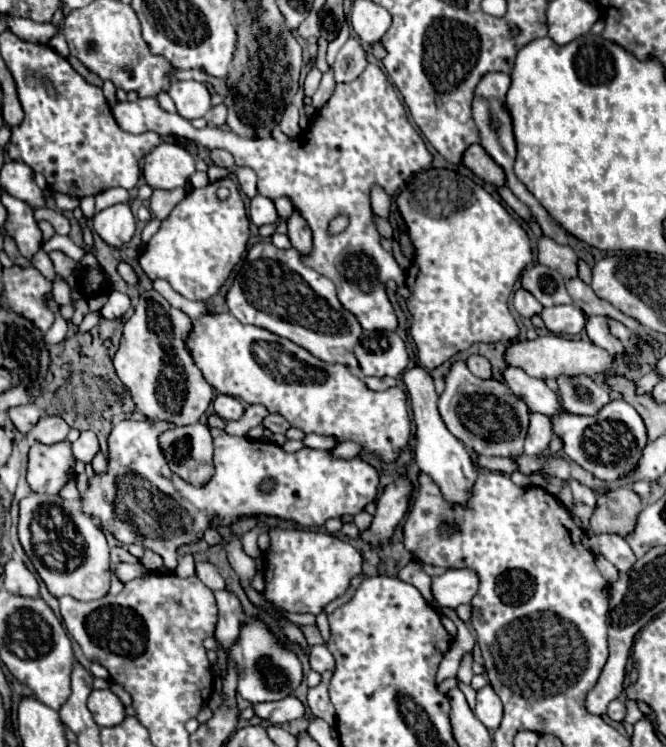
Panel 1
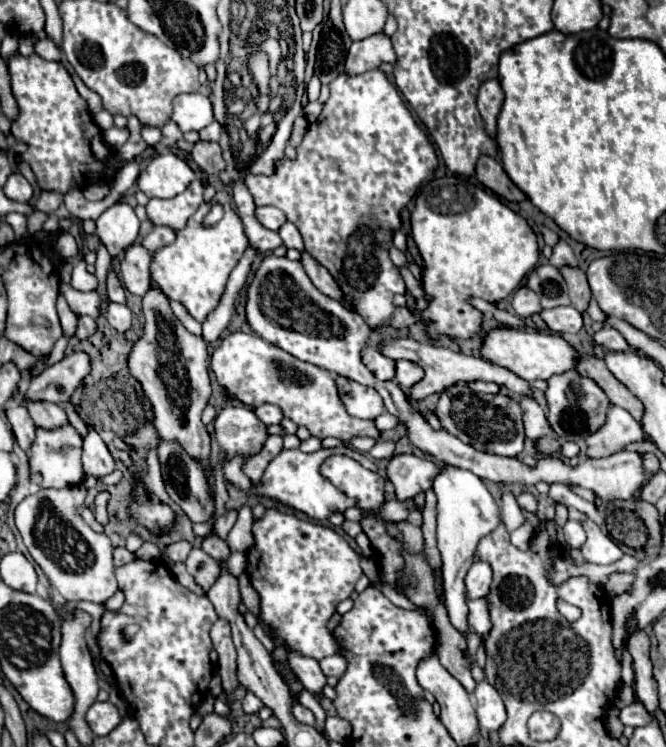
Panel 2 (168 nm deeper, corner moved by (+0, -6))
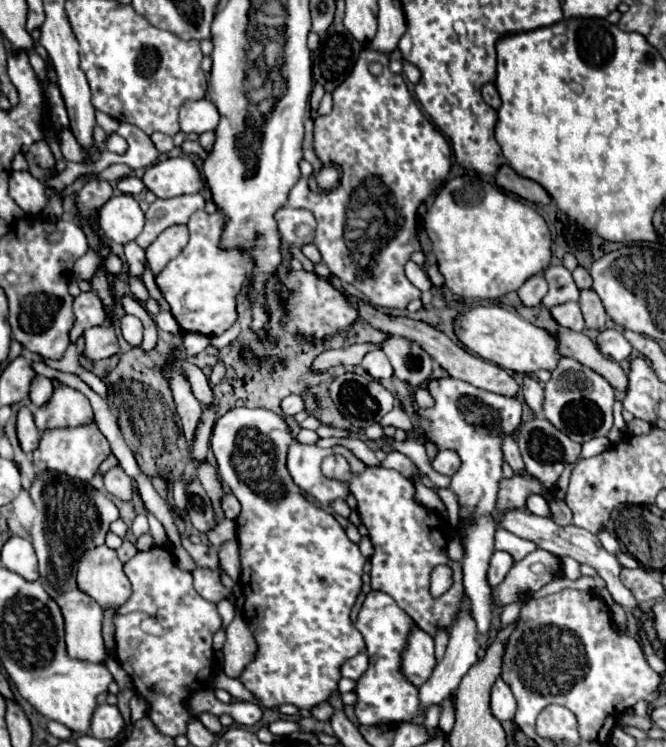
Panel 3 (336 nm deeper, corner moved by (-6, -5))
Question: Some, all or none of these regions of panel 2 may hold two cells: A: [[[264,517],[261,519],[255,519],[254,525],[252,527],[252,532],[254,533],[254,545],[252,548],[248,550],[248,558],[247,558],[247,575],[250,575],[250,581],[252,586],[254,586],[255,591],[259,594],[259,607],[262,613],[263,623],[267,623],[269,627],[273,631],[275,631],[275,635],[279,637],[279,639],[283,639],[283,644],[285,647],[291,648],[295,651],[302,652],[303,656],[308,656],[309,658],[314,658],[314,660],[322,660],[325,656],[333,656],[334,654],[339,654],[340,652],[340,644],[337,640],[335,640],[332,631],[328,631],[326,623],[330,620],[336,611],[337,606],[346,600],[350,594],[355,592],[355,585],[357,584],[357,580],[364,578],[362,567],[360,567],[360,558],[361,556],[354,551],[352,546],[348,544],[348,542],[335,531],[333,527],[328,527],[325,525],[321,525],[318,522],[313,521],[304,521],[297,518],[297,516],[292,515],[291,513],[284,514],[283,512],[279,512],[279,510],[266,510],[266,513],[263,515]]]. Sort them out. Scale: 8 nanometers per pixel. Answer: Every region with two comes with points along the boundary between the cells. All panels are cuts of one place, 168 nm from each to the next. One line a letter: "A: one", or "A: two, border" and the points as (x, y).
A: one

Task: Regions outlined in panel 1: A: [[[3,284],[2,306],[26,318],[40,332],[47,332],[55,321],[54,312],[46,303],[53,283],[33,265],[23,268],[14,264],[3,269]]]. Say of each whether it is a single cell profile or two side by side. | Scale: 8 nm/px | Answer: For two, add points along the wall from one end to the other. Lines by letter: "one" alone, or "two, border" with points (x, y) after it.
A: one

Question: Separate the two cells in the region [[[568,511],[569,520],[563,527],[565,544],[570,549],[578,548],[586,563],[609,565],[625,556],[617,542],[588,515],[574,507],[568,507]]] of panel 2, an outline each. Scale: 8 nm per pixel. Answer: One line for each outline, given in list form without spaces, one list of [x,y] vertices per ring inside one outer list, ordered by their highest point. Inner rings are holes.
[[[568,507],[569,519],[578,521],[586,533],[584,545],[579,548],[586,563],[596,565],[614,564],[625,556],[617,542],[611,539],[604,528],[590,520],[588,515],[579,512],[574,507]]]
[[[569,519],[563,527],[563,535],[565,537],[565,544],[568,548],[581,548],[586,540],[586,533],[583,526],[578,521]]]

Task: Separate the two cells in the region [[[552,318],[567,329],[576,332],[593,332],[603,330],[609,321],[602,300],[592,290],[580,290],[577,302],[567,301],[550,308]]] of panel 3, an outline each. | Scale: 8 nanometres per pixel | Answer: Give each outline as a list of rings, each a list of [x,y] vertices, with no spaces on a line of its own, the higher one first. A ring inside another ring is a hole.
[[[580,290],[579,307],[585,321],[586,331],[593,332],[603,330],[607,327],[609,321],[607,318],[606,310],[602,304],[602,300],[598,297],[597,293],[592,290]]]
[[[567,301],[560,305],[550,308],[552,318],[567,329],[572,329],[576,332],[586,332],[585,321],[582,316],[579,303],[574,301]]]

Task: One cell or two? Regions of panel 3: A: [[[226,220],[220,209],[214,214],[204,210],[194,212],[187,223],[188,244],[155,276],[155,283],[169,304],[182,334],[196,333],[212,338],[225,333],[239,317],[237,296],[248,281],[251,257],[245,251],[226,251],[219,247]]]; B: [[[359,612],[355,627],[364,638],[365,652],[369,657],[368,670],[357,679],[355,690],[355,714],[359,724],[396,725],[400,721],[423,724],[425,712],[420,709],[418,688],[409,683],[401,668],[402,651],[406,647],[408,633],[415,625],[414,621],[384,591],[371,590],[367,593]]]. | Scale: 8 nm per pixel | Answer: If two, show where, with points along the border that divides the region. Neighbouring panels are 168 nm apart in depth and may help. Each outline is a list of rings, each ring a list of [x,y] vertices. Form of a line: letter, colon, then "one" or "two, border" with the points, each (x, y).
A: one
B: one

